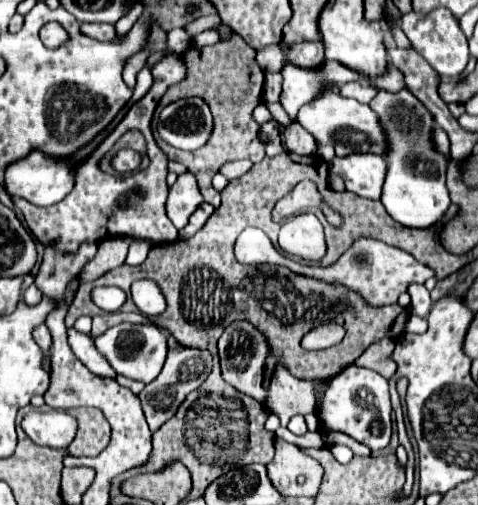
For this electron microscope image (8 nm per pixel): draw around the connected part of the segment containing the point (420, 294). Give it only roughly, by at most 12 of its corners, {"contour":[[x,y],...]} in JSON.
{"contour":[[422,284],[408,288],[412,302],[410,314],[426,318],[432,300]]}

